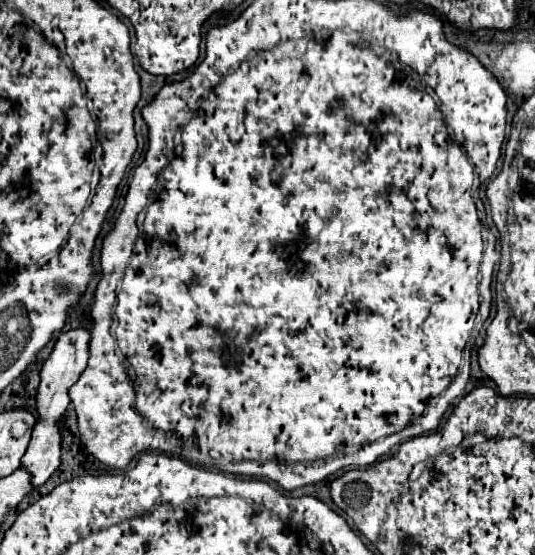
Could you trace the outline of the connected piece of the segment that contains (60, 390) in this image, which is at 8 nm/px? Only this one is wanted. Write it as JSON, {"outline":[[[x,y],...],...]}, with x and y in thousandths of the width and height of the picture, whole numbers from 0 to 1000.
{"outline":[[[148,591],[136,598],[118,598],[95,634],[95,641],[84,649],[80,663],[77,663],[77,692],[73,692],[73,706],[69,706],[69,728],[65,739],[73,746],[73,757],[62,771],[62,786],[54,796],[54,807],[47,814],[47,822],[39,825],[39,843],[47,850],[54,850],[58,858],[58,876],[73,879],[80,876],[95,854],[110,843],[114,836],[114,775],[110,775],[110,760],[129,732],[129,699],[144,688],[144,681],[151,677],[151,670],[163,659],[163,641],[166,641],[166,595]]]}

